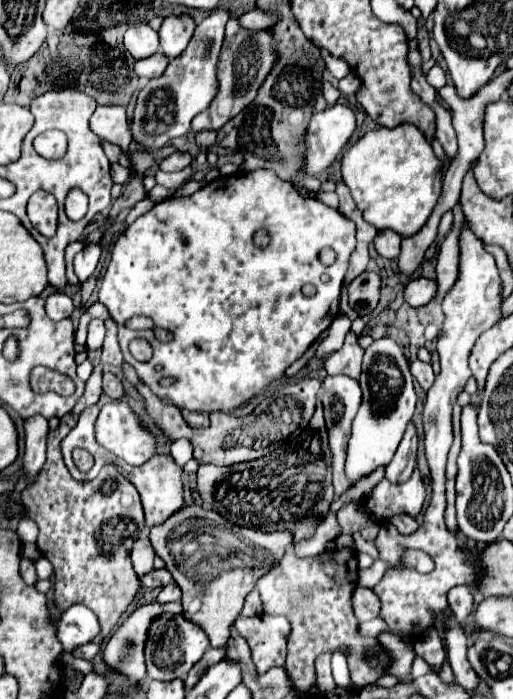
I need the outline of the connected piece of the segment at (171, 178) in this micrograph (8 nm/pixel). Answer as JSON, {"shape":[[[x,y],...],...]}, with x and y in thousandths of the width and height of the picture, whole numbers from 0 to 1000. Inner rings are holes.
{"shape":[[[366,237],[363,243],[355,243],[355,246],[347,246],[347,249],[324,249],[324,246],[304,246],[304,260],[312,263],[312,266],[324,266],[327,272],[335,272],[335,275],[347,275],[347,272],[355,272],[359,269],[359,263],[374,255],[374,240]]]}

